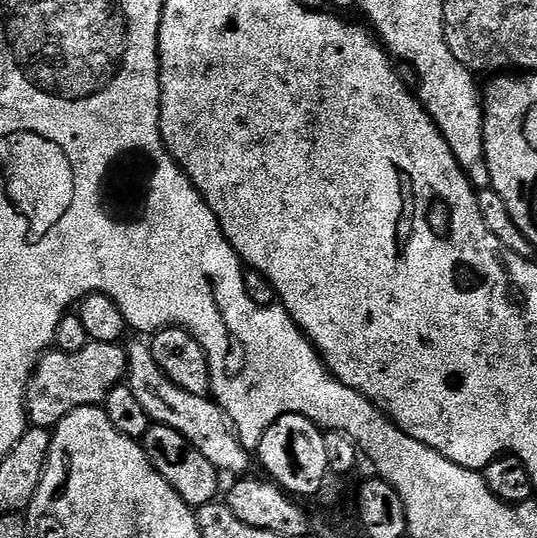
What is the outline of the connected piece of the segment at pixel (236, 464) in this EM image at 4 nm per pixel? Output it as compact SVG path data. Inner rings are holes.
M147 342L127 344L126 350L128 353L126 383L134 389L134 393L138 393L138 401L142 401L142 409L146 409L148 416L155 422L166 424L170 429L178 429L178 433L182 433L182 437L186 437L186 441L190 441L194 449L198 449L198 453L202 453L202 457L206 457L206 461L210 461L210 465L214 465L217 471L221 473L229 471L232 477L247 476L251 472L248 470L251 469L252 463L254 467L253 452L244 447L240 438L236 436L236 427L232 424L231 417L221 409L219 403L208 395L186 393L186 389L174 385L174 381L170 381L170 377L166 377L166 373L162 373L162 369L154 361L151 346Z

